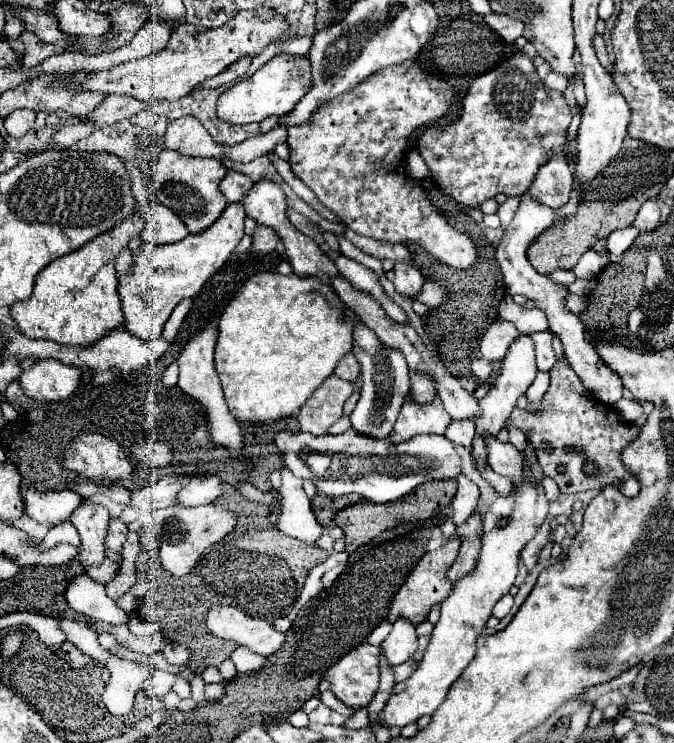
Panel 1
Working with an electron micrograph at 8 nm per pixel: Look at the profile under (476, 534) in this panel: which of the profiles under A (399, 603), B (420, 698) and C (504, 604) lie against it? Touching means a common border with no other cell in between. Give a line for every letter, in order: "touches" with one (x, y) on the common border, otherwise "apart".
A: touches (454, 562)
B: touches (476, 562)
C: apart

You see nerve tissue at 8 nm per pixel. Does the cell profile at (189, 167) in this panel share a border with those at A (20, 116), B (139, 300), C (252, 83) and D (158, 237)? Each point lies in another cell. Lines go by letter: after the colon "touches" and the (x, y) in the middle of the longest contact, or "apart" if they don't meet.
A: apart
B: touches (211, 223)
C: apart
D: touches (176, 213)

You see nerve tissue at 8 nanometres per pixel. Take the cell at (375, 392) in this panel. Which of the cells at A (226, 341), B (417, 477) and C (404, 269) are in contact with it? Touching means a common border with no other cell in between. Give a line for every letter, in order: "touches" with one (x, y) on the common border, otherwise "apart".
A: touches (352, 327)
B: touches (368, 434)
C: apart

